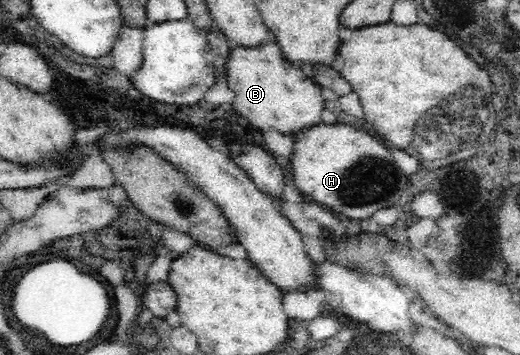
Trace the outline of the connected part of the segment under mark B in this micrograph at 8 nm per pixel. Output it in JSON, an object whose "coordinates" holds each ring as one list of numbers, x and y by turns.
{"coordinates":[[216,29,208,32,207,40,214,53,214,77,227,79,235,93,233,108,258,131,277,131,295,137,323,123,322,111,326,107,324,87,306,76,296,63,286,59,277,43,265,42,252,49,237,45,231,49,229,39]]}

